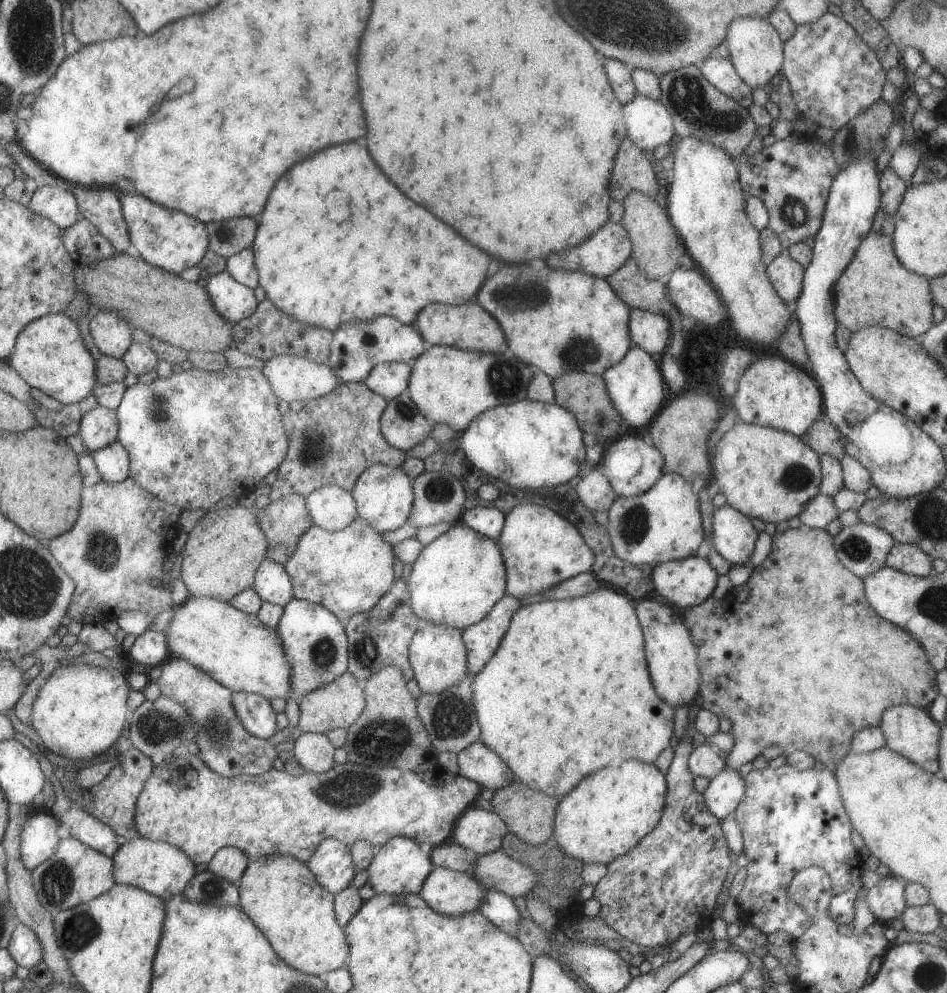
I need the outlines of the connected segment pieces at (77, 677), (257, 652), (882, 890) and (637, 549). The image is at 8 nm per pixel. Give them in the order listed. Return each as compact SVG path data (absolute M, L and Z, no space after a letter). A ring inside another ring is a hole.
M84 663L58 667L44 683L33 704L32 724L46 749L64 760L88 761L106 752L121 736L128 720L126 674Z
M189 596L182 604L172 609L174 609L172 621L165 632L169 654L190 662L234 693L259 694L269 701L271 698L287 700L288 693L291 691L291 668L281 649L277 629L265 627L257 615L242 612L235 609L229 602L212 597Z
M890 874L868 891L865 900L878 922L888 925L894 918L901 918L908 907L905 886L902 877Z
M663 473L656 484L645 493L633 497L616 497L608 510L608 527L614 552L619 559L633 565L656 565L696 557L705 534L701 515L700 496L694 493L692 483L676 473Z

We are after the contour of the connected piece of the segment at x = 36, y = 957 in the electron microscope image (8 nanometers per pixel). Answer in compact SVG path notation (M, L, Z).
M19 923L13 932L8 948L18 965L29 970L43 961L43 946L35 932Z

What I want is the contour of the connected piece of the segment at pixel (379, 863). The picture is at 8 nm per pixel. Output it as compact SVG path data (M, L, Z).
M395 836L376 849L370 866L367 868L367 883L376 891L376 895L418 895L424 881L433 871L433 864L428 848L420 846L408 837Z

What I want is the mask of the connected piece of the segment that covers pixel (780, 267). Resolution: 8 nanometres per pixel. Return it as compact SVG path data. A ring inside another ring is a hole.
M782 252L767 264L766 270L780 298L786 303L796 301L803 289L805 267L788 253Z

